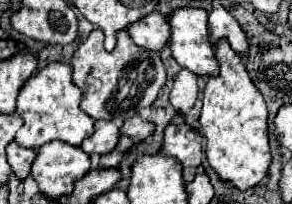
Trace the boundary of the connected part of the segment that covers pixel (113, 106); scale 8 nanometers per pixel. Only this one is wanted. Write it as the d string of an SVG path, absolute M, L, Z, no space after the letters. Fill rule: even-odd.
M94 29L72 55L72 81L80 89L88 89L80 107L92 119L108 119L120 127L126 119L134 117L138 109L150 107L154 103L160 87L166 83L166 71L156 51L144 51L144 47L136 47L126 31L120 31L116 37L118 43L114 51L108 53L102 47L102 31ZM88 79L98 79L102 87L94 89L94 85L88 85Z

